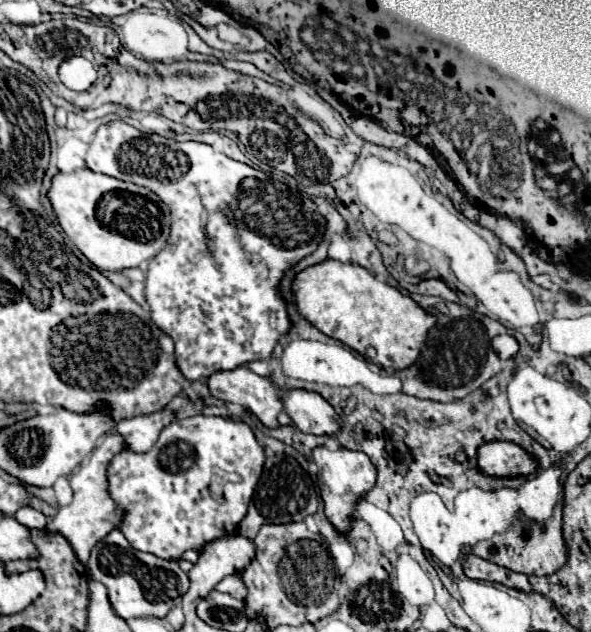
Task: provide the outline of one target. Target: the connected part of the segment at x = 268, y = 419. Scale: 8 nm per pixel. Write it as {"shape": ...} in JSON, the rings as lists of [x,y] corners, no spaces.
{"shape":[[[237,367],[237,369],[231,369],[231,371],[215,371],[213,375],[209,375],[207,387],[209,387],[209,393],[213,397],[217,397],[225,403],[237,403],[237,405],[245,407],[247,411],[251,411],[253,415],[257,415],[257,419],[265,427],[279,427],[277,415],[281,413],[281,399],[279,399],[277,387],[267,377],[255,375],[247,367]]]}

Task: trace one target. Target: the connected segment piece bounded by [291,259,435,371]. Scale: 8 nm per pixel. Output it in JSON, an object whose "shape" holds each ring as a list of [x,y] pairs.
{"shape":[[[325,259],[317,265],[311,265],[303,271],[299,271],[293,277],[293,287],[291,287],[293,301],[297,305],[297,311],[319,331],[325,335],[349,345],[355,349],[359,355],[367,357],[367,347],[375,349],[375,365],[383,369],[405,369],[415,363],[417,355],[425,347],[425,337],[429,329],[435,325],[435,317],[427,311],[423,311],[411,297],[401,295],[395,287],[387,283],[379,283],[367,269],[351,263],[339,263],[333,259]]]}

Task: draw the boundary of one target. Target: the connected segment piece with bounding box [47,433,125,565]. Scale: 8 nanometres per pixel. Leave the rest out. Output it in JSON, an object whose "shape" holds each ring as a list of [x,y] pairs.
{"shape":[[[117,433],[105,435],[101,445],[97,445],[93,449],[93,453],[89,455],[87,463],[69,477],[69,483],[73,487],[73,501],[67,507],[57,509],[55,517],[51,517],[47,521],[47,531],[61,533],[71,543],[75,555],[79,557],[79,561],[83,565],[87,563],[89,551],[93,549],[93,545],[97,541],[101,541],[111,529],[119,527],[119,523],[121,523],[123,511],[115,505],[115,501],[109,497],[109,491],[107,491],[107,463],[123,447],[125,447],[125,443],[123,443],[121,435],[117,435]]]}

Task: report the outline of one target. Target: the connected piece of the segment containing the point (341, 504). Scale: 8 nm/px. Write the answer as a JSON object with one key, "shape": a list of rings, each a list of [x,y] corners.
{"shape":[[[321,445],[311,451],[311,457],[319,467],[317,483],[319,483],[319,493],[325,505],[325,515],[329,517],[329,521],[337,531],[345,533],[349,527],[349,517],[353,515],[355,501],[375,485],[375,479],[377,479],[375,465],[369,461],[369,457],[363,451],[351,451],[345,447],[329,449]]]}

